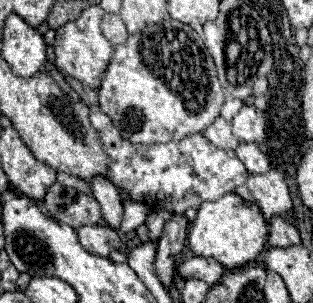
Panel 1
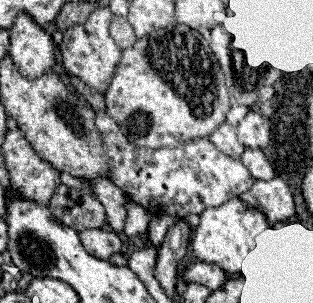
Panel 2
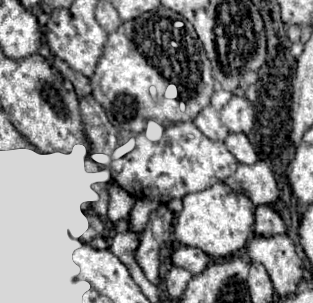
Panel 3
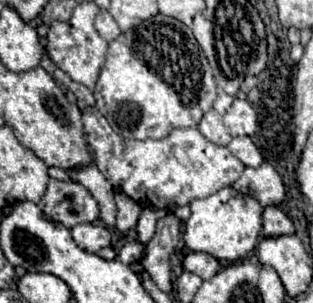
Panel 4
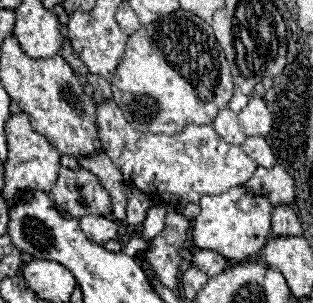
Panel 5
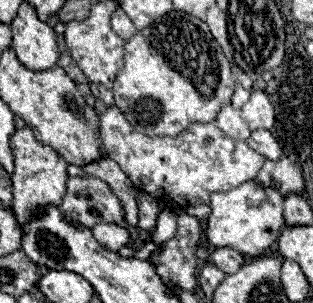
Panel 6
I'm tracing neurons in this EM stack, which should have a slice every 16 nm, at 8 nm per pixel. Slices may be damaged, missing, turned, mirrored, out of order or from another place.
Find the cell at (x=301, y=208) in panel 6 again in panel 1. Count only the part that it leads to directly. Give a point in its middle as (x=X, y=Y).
(x=282, y=234)

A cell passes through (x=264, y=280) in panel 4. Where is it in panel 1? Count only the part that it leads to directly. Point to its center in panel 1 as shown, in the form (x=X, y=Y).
(x=278, y=299)

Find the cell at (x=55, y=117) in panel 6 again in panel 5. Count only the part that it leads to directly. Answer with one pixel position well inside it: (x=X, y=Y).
(x=47, y=90)

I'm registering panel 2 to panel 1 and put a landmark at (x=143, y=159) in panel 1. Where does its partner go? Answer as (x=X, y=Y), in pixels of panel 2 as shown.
(x=148, y=163)

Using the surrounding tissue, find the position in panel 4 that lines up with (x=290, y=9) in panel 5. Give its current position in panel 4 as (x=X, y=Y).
(x=268, y=7)

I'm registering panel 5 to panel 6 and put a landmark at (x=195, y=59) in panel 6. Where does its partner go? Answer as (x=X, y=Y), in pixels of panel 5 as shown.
(x=196, y=59)

